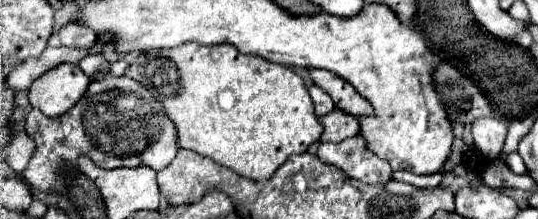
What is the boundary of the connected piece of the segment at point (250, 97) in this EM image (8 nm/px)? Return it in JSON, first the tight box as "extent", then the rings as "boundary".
{"extent":[126,42,324,182],"boundary":[[[188,42],[170,50],[144,52],[130,64],[126,76],[150,88],[164,102],[166,114],[176,124],[182,148],[204,154],[254,182],[266,182],[292,154],[302,154],[312,142],[318,142],[324,130],[314,114],[314,104],[302,78],[292,68],[254,54],[240,54],[228,44],[200,46]]]}

